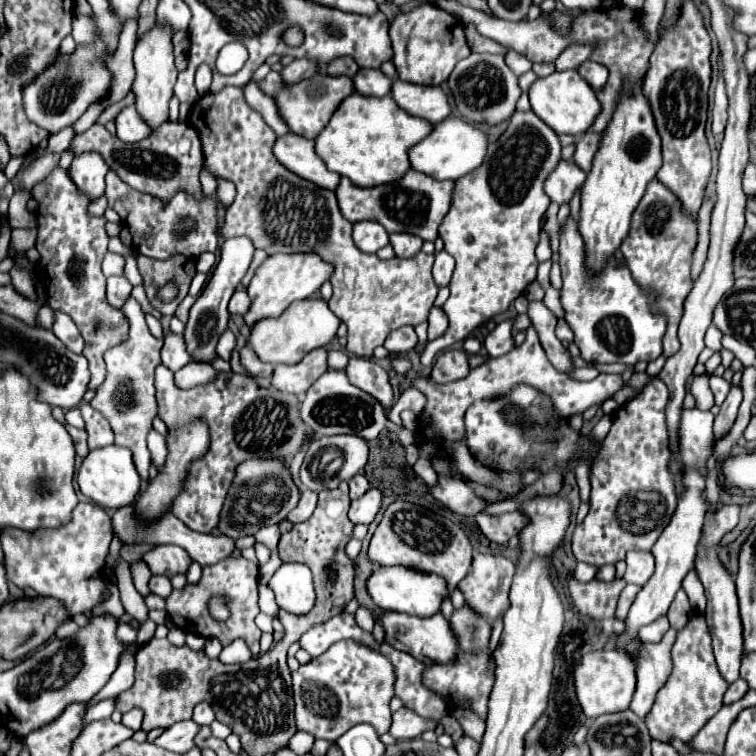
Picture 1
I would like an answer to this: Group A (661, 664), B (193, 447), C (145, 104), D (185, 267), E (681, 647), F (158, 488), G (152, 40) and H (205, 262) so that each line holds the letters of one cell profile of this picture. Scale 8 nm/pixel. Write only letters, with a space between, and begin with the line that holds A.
A
B F
C G
D
E
H

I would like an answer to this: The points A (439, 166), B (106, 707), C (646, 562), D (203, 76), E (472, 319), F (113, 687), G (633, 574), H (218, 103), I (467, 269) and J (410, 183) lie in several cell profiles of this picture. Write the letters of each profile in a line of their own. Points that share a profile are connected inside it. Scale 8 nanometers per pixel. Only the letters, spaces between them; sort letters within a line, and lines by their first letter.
A
B
C G
D
E I
F
H
J

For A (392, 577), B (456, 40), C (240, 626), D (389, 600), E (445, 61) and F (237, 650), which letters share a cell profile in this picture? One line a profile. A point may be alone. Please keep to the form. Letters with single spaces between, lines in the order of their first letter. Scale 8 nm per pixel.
A D
B E
C
F

